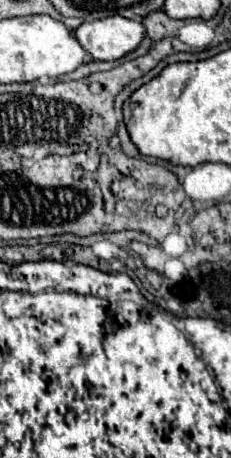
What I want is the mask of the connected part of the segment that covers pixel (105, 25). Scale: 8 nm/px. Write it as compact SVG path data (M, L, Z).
M106 17L84 23L76 29L76 39L92 59L114 61L134 51L146 35L142 21L126 17Z

